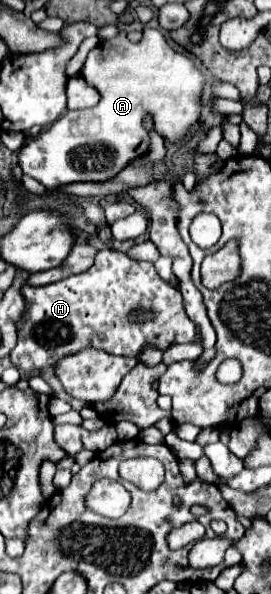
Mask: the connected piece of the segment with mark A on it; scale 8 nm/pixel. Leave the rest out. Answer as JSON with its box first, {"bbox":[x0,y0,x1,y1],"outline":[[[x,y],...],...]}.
{"bbox":[18,26,204,190],"outline":[[[144,26],[142,40],[130,42],[126,38],[126,32],[120,32],[116,38],[102,42],[96,46],[82,68],[82,78],[94,86],[100,92],[100,102],[94,108],[88,110],[68,110],[58,122],[54,122],[48,130],[44,130],[40,136],[30,138],[20,154],[18,164],[22,168],[22,174],[32,176],[40,184],[44,184],[48,190],[54,190],[62,184],[70,182],[104,182],[116,176],[126,164],[130,164],[134,158],[140,158],[148,150],[148,132],[142,128],[144,114],[154,116],[154,128],[156,132],[166,140],[180,140],[192,124],[198,122],[200,114],[200,92],[204,86],[204,74],[194,66],[192,58],[186,54],[178,54],[170,48],[164,34],[156,28]]]}

